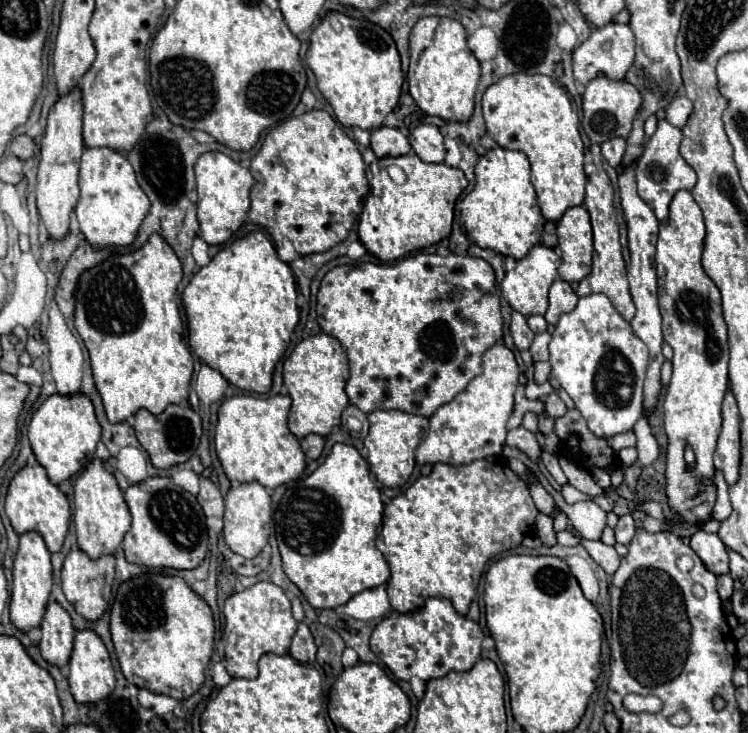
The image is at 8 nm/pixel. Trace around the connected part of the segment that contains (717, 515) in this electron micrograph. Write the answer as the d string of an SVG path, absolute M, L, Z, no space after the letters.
M716 471L716 475L714 475L714 485L718 487L718 497L716 497L716 505L714 505L712 515L714 515L714 519L724 521L730 515L732 507L730 507L730 499L728 499L728 485L726 485L720 471Z

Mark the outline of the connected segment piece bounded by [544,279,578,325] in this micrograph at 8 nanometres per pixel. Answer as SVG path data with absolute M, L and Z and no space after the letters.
M556 279L550 287L550 307L546 311L546 321L556 325L558 323L558 317L562 313L568 313L572 311L572 307L576 307L578 303L578 295L576 291L572 289L572 285L564 279Z

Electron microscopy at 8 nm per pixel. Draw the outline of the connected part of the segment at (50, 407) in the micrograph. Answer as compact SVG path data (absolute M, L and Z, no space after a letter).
M84 393L50 395L34 413L28 425L28 439L38 463L42 463L42 467L48 471L52 483L58 485L60 481L70 479L86 467L100 439L100 423L94 415L92 401Z

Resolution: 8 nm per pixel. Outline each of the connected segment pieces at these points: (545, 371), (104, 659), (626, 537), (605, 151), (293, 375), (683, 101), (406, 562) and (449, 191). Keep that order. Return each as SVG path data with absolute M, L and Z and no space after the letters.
M538 361L534 363L534 381L536 383L544 383L550 375L550 365L546 361Z
M92 629L76 631L74 649L72 649L68 665L70 665L70 675L68 675L70 691L78 703L96 703L112 693L116 679L114 679L110 653L108 653L104 641L100 639L100 635L96 635Z
M622 515L614 531L616 531L616 541L622 545L628 545L634 537L634 531L636 531L636 523L634 523L632 515Z
M616 137L616 139L610 139L610 141L602 143L602 155L614 169L620 167L624 151L626 151L626 139L624 137Z
M312 335L296 345L290 357L284 361L284 385L292 397L292 409L288 417L290 431L302 439L310 433L326 437L334 427L340 425L340 415L348 405L344 391L348 383L348 359L340 343L326 335Z
M678 95L666 109L666 121L672 123L674 127L682 129L690 113L692 113L692 103L684 95Z
M484 459L480 461L472 461L468 465L448 465L448 463L436 463L432 473L430 475L422 475L418 477L402 495L398 495L396 499L392 499L388 505L385 505L383 520L382 520L382 531L376 539L376 545L378 549L384 553L384 559L388 561L390 565L390 571L392 571L392 577L388 581L388 597L390 597L390 605L398 611L398 613L410 613L414 609L418 609L420 605L424 605L424 601L428 597L444 597L444 599L450 599L452 605L456 607L456 611L460 615L466 615L468 613L468 607L470 607L470 601L476 597L476 587L478 587L478 581L480 581L480 575L482 575L482 569L484 565L488 563L490 557L494 557L496 553L502 553L502 551L508 551L512 547L518 547L522 537L532 533L534 529L534 519L538 515L538 509L528 493L528 487L524 481L520 481L516 477L516 473L506 465L506 463L488 463Z
M408 153L402 157L376 159L366 175L370 191L362 199L358 237L380 261L392 263L416 249L440 243L450 235L456 199L468 185L460 169L444 163L424 163L416 153Z

